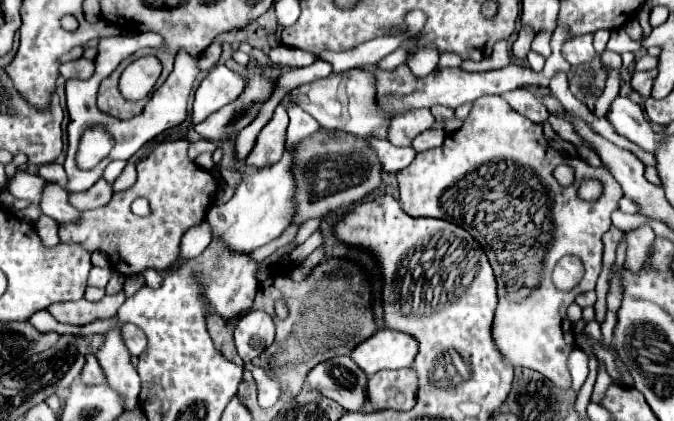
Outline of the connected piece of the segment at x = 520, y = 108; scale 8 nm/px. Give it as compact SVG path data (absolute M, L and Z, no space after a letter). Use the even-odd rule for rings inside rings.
M516 89L516 91L510 91L510 93L504 93L502 99L514 109L518 111L520 115L528 117L530 121L534 123L546 123L548 121L548 109L546 107L540 107L540 103L536 103L532 99L532 95L528 95L528 89Z

